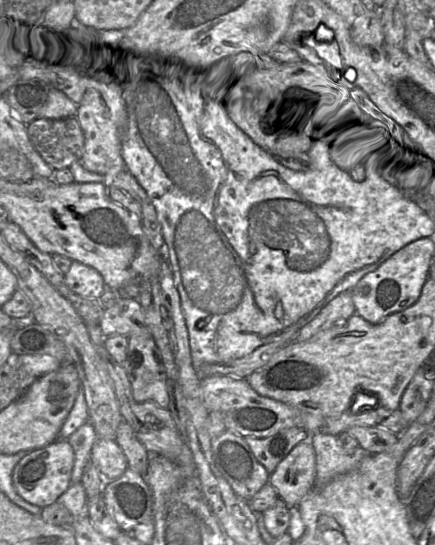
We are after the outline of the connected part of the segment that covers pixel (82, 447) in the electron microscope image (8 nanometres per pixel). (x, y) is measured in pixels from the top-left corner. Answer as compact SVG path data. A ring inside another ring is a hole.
M90 422L84 423L67 439L75 455L72 484L81 482L84 469L91 462L91 450L97 439L97 433Z

